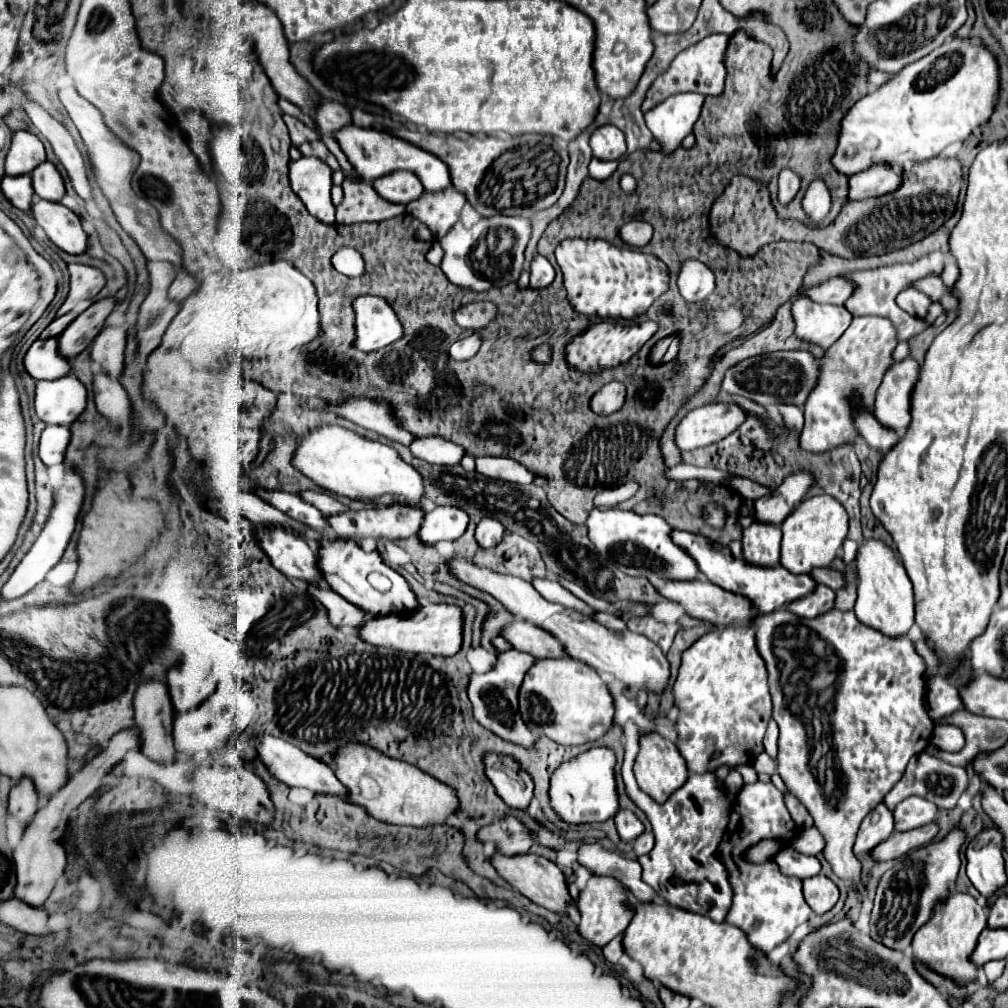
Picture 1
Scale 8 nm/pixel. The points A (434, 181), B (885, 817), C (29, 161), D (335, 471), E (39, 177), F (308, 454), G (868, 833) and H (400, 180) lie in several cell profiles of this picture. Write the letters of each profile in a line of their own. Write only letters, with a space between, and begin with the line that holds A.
A
B G
C
D F
E
H

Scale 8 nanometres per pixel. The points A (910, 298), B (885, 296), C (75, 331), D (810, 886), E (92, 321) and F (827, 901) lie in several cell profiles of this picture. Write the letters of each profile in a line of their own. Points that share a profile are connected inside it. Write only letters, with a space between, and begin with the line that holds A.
A
B
C E
D F

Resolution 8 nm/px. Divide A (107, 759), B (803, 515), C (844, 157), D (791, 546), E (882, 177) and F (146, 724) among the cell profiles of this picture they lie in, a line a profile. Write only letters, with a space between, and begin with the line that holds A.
A
B D
C
E
F

